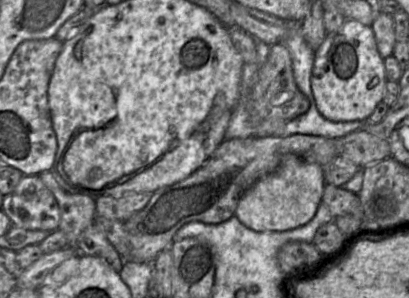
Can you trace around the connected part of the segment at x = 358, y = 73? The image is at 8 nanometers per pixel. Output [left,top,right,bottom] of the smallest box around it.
[311,20,386,122]

